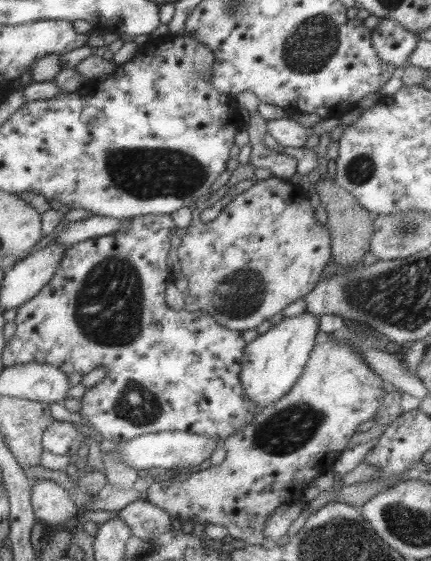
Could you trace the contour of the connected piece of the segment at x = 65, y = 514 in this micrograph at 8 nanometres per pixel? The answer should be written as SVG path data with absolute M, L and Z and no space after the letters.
M47 479L35 480L30 492L30 504L38 521L60 528L76 521L81 513L68 492Z

